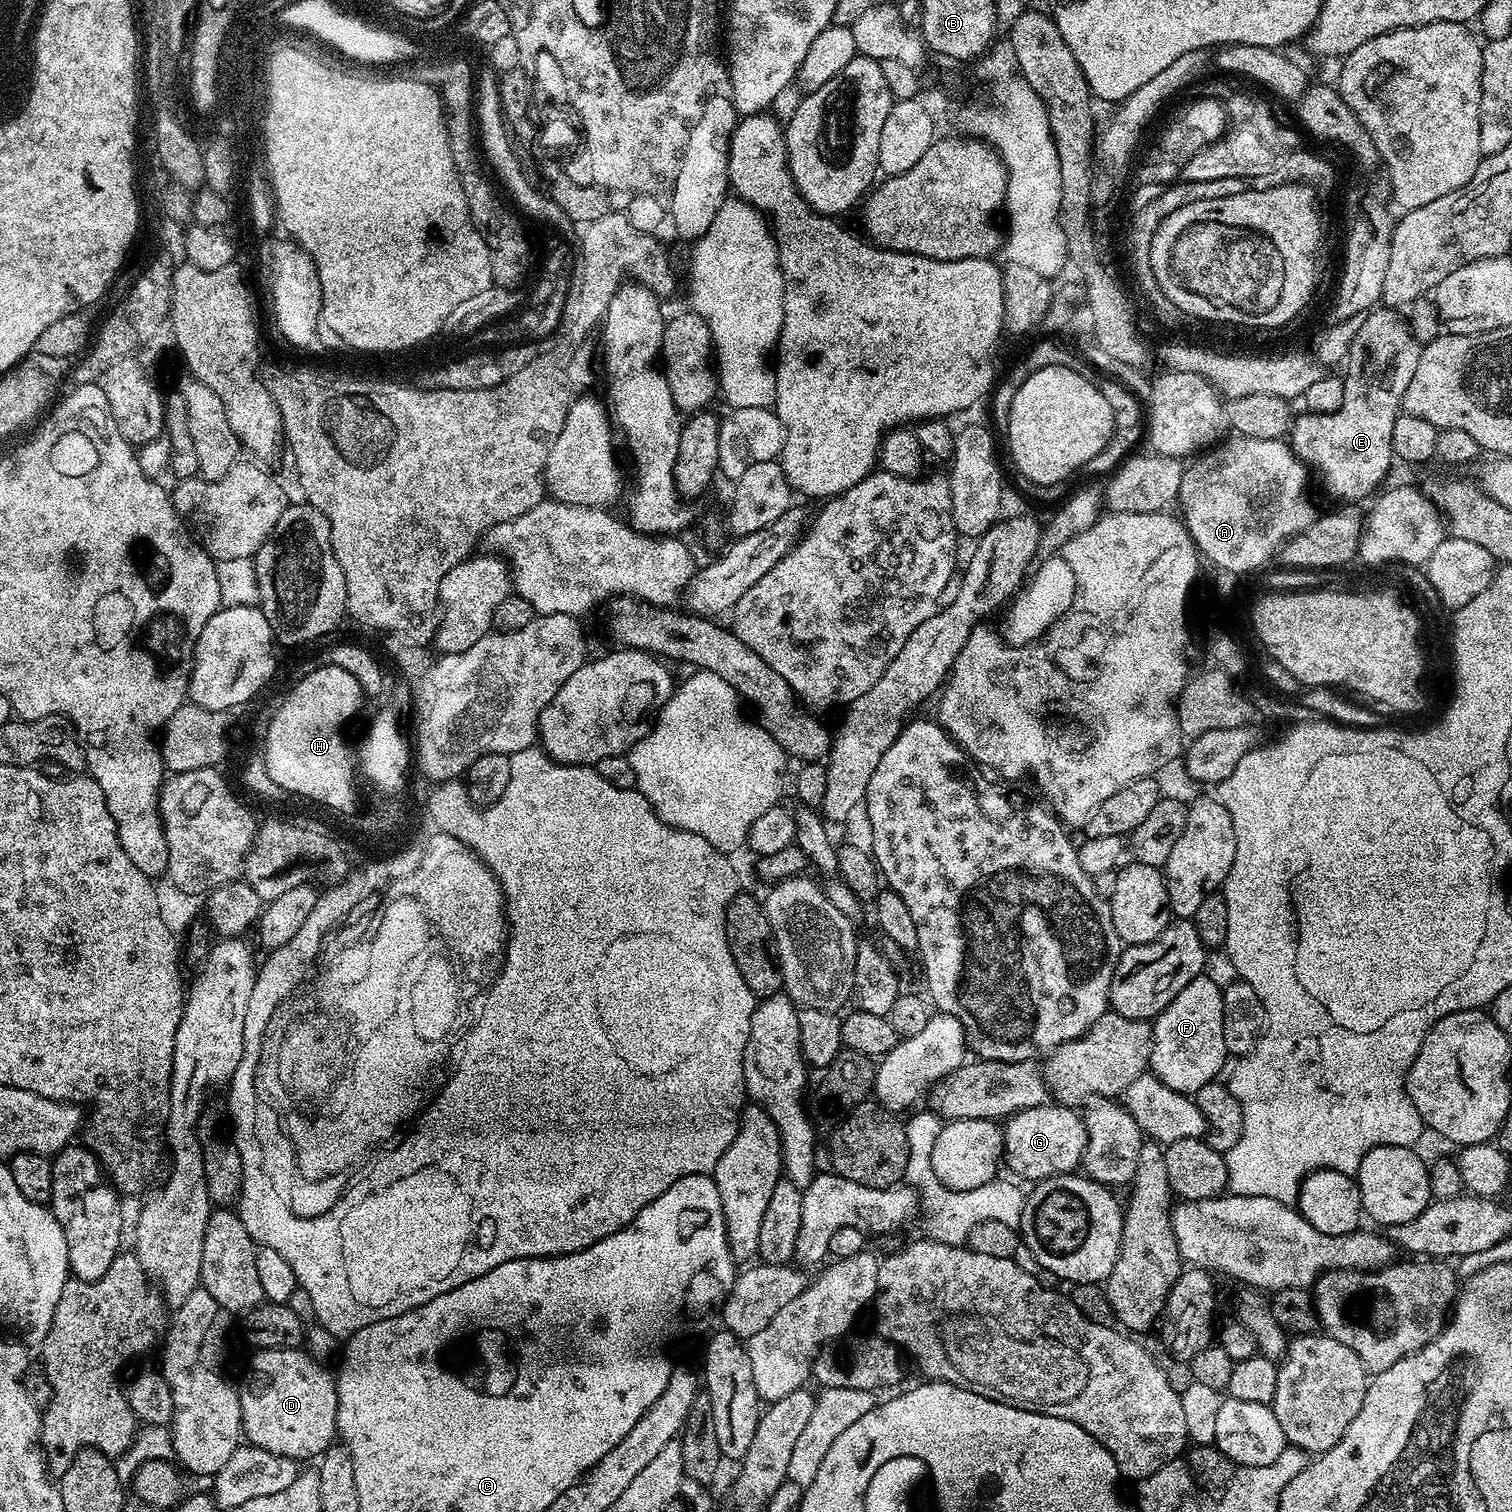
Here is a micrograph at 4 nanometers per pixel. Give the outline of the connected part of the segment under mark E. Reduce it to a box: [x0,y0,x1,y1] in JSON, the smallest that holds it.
[1290,306,1421,502]

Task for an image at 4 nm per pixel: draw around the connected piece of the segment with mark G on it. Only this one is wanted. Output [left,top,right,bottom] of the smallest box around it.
[1003,1102,1086,1182]

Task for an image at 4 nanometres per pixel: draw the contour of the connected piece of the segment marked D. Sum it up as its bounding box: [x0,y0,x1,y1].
[238,1346,338,1462]

